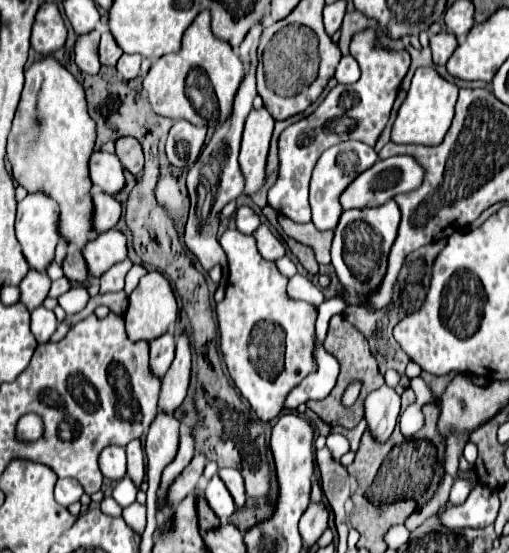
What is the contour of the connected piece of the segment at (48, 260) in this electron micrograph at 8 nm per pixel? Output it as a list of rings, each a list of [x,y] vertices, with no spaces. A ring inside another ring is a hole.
[[[28,194],[18,204],[16,238],[28,266],[36,272],[46,272],[54,260],[54,248],[58,242],[56,218],[56,204],[44,194]]]

